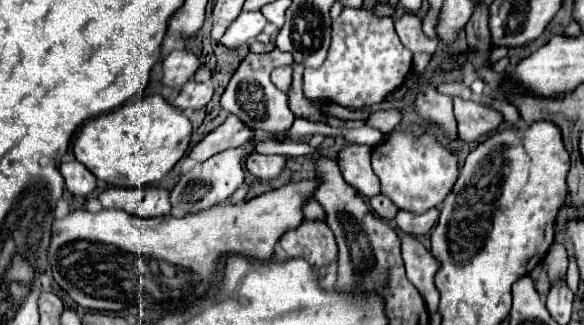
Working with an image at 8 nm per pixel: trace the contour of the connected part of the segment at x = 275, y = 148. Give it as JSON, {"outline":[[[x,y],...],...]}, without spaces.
{"outline":[[[268,140],[268,142],[258,144],[256,150],[262,152],[262,154],[282,154],[282,156],[304,156],[316,152],[316,149],[309,144],[292,142],[292,140],[286,140],[286,142],[272,142],[272,140]]]}

